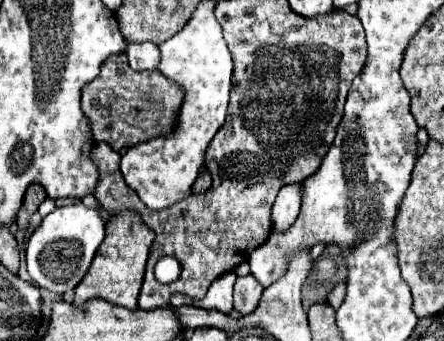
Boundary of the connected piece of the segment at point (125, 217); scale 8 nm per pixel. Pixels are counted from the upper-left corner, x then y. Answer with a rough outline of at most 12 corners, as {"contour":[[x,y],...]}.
{"contour":[[137,213],[107,223],[73,303],[135,311],[153,231]]}

